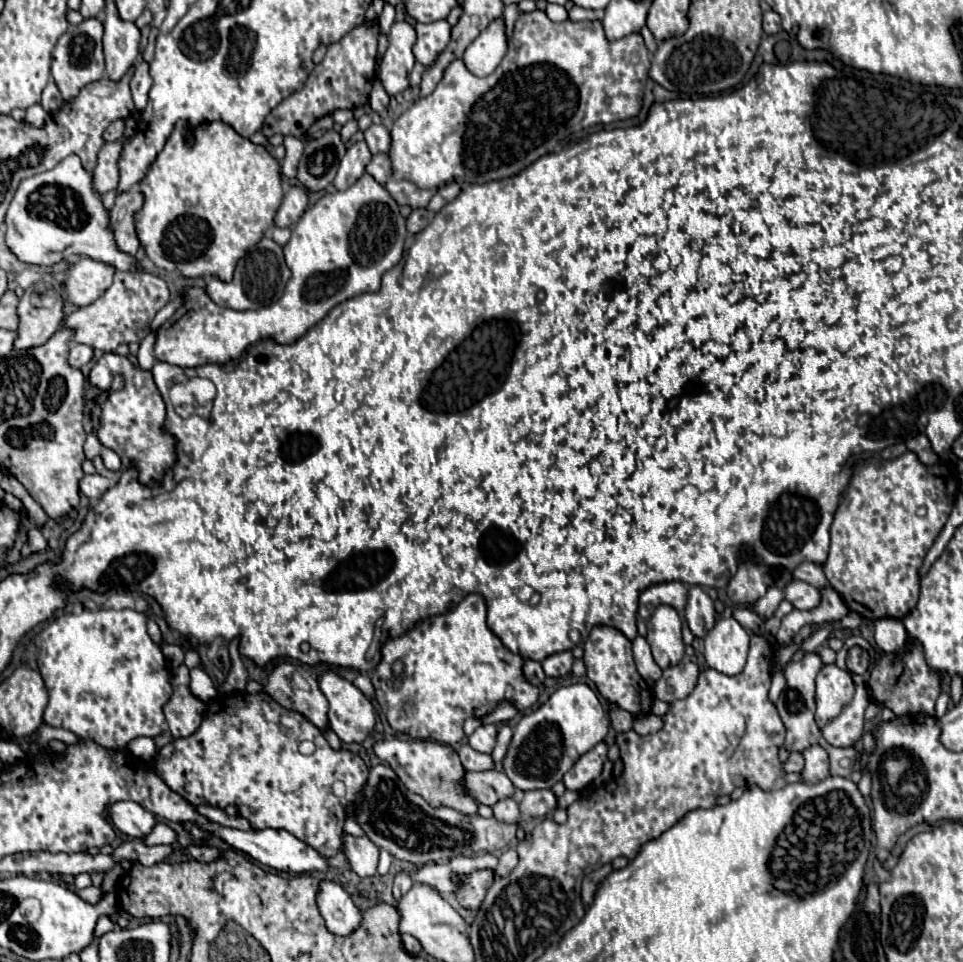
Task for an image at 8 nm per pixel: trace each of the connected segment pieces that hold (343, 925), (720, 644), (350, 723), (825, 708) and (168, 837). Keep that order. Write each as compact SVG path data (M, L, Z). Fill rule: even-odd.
M321 881L317 907L333 935L349 935L361 923L361 913L351 901L351 895L335 881Z
M733 617L719 619L703 639L703 657L707 667L723 675L741 673L747 661L747 653L749 635Z
M333 671L321 675L319 689L329 699L329 727L343 743L361 743L375 727L371 699Z
M823 665L817 675L817 711L815 721L823 729L829 721L833 721L845 703L853 697L855 685L849 671L833 665Z
M157 823L149 833L149 839L143 839L149 845L171 845L177 841L177 833L167 823Z

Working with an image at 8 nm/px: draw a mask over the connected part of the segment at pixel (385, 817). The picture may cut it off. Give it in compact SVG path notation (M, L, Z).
M389 765L371 767L359 803L351 805L349 813L377 847L415 865L429 861L441 863L457 855L501 851L515 839L515 831L519 829L517 823L503 823L495 817L483 819L481 815L463 815L447 805L433 807L421 795L411 793Z

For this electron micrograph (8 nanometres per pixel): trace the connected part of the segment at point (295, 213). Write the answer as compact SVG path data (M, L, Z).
M291 187L285 197L283 203L275 215L275 225L277 227L293 227L299 217L303 215L305 207L307 207L307 191L303 187Z

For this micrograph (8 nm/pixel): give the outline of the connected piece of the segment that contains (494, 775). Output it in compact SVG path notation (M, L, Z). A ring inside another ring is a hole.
M489 769L489 771L465 771L463 777L463 789L469 793L471 799L483 805L493 805L497 799L505 799L513 795L513 783L509 783L509 777L501 771Z

